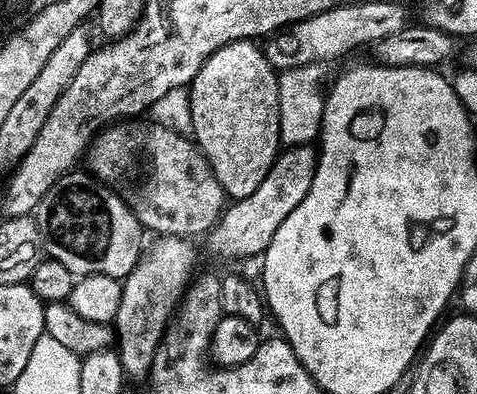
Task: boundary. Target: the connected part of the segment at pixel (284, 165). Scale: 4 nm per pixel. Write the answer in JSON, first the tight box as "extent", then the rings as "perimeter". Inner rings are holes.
{"extent":[207,144,318,258],"perimeter":[[[309,144],[282,149],[271,164],[267,176],[263,176],[263,184],[259,184],[251,196],[243,196],[226,205],[221,221],[207,235],[210,252],[217,258],[253,258],[256,254],[257,257],[264,255],[275,232],[279,232],[279,224],[283,224],[283,220],[287,220],[287,216],[291,216],[291,212],[303,204],[303,196],[307,196],[311,180],[315,180],[317,155],[318,151]]]}

